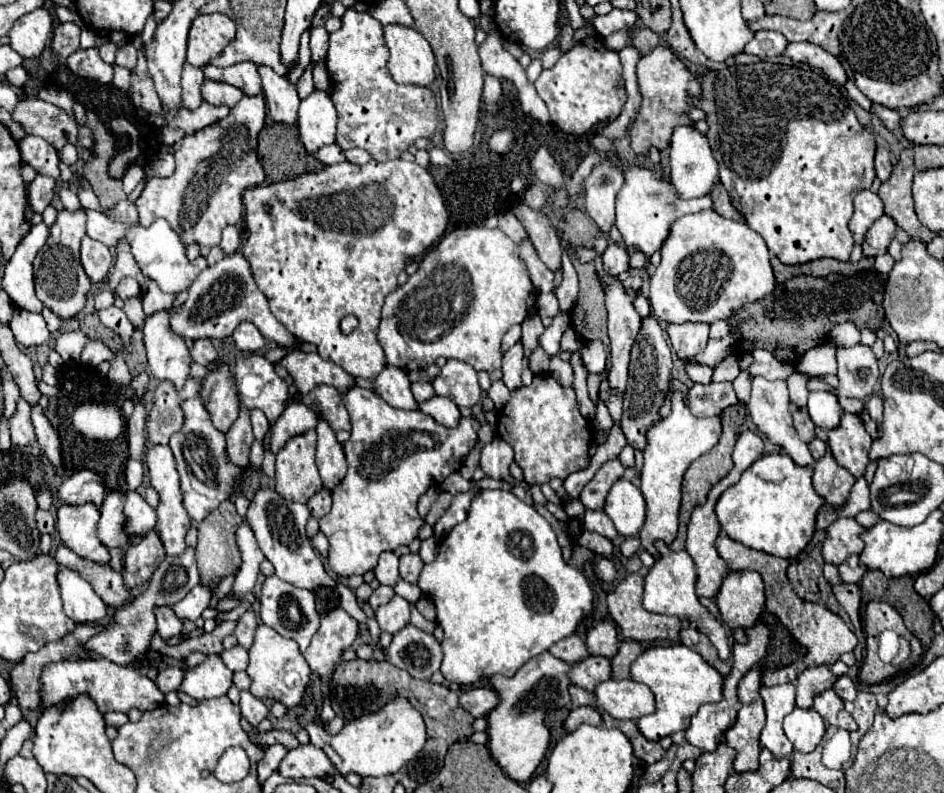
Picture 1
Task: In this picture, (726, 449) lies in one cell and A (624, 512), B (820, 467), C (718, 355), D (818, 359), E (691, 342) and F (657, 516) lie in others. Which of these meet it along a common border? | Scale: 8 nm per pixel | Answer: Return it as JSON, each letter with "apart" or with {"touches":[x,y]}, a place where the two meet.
{"A":"apart","B":"apart","C":"apart","D":"apart","E":"apart","F":{"touches":[684,477]}}

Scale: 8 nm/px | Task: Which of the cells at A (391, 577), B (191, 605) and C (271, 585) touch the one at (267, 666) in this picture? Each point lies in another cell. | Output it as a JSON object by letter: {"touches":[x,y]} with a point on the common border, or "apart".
{"A":"apart","B":"apart","C":{"touches":[285,637]}}

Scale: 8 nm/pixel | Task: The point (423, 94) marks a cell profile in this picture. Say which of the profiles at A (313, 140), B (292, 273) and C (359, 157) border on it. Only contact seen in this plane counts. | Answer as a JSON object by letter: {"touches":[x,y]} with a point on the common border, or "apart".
{"A":{"touches":[337,115]},"B":{"touches":[385,160]},"C":{"touches":[362,148]}}

